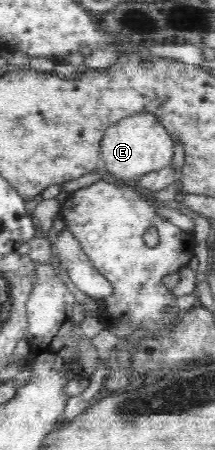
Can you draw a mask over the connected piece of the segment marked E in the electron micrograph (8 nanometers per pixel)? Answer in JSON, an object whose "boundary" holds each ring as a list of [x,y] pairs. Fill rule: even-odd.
{"boundary":[[[135,111],[125,115],[115,126],[105,131],[100,142],[100,156],[102,156],[101,172],[107,179],[123,181],[125,184],[136,184],[139,176],[157,171],[171,165],[173,158],[173,136],[162,125],[155,114],[150,111]]]}

